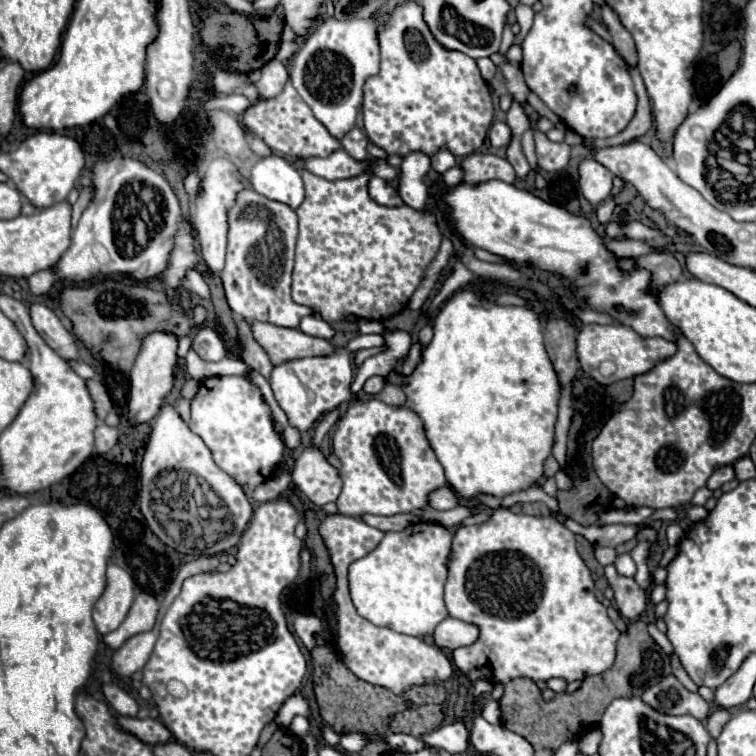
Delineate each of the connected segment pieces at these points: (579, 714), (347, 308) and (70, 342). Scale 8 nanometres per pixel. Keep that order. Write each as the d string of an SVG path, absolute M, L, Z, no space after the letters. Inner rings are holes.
M637 620L629 624L629 630L625 634L621 634L617 642L615 664L603 674L589 676L581 684L581 688L571 694L569 692L555 694L555 698L547 702L541 698L541 690L533 680L517 678L505 684L505 694L499 700L501 722L511 732L517 732L519 736L523 736L535 748L535 752L555 748L559 746L559 742L579 740L583 730L591 730L595 724L599 724L601 714L611 700L641 696L647 688L655 686L669 674L671 674L669 656L653 642L653 638L647 632L645 622ZM545 708L551 710L549 716L545 716Z
M373 160L369 170L355 178L329 182L301 170L305 184L305 200L295 210L299 216L299 240L295 248L295 268L293 268L293 300L297 304L309 306L327 322L337 322L347 316L361 320L383 322L389 316L399 314L417 286L421 284L427 266L435 260L441 246L441 230L437 226L435 214L429 210L415 210L407 205L381 206L373 202L367 194L369 178L377 174L381 178L395 178L397 170L385 160Z
M31 304L29 306L29 314L31 314L31 322L37 330L37 334L65 360L69 358L77 358L79 348L71 336L71 332L67 332L65 324L61 322L61 318L49 310L43 304Z

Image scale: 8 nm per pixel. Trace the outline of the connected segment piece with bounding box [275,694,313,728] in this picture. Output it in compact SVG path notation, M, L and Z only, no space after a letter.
M293 694L293 696L289 696L289 698L283 702L283 706L279 708L279 712L277 712L277 716L275 716L275 722L277 722L279 726L287 728L295 716L305 716L307 720L313 720L309 702L307 702L307 698L305 698L303 694Z

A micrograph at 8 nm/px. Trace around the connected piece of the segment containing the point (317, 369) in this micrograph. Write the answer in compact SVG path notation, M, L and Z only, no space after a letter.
M359 334L351 340L345 348L333 346L333 352L329 356L311 356L301 360L291 360L285 364L279 364L271 372L271 388L277 404L287 414L289 426L297 428L299 432L307 432L313 428L313 424L319 420L321 414L333 410L343 400L349 398L351 380L353 380L353 368L351 368L351 351L379 347L383 345L384 338L378 334Z

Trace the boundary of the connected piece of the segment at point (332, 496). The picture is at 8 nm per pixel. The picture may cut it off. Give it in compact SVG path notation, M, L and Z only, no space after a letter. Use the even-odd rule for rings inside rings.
M307 446L299 454L291 480L317 506L335 502L341 494L339 470L333 468L323 456L323 452L315 446Z

